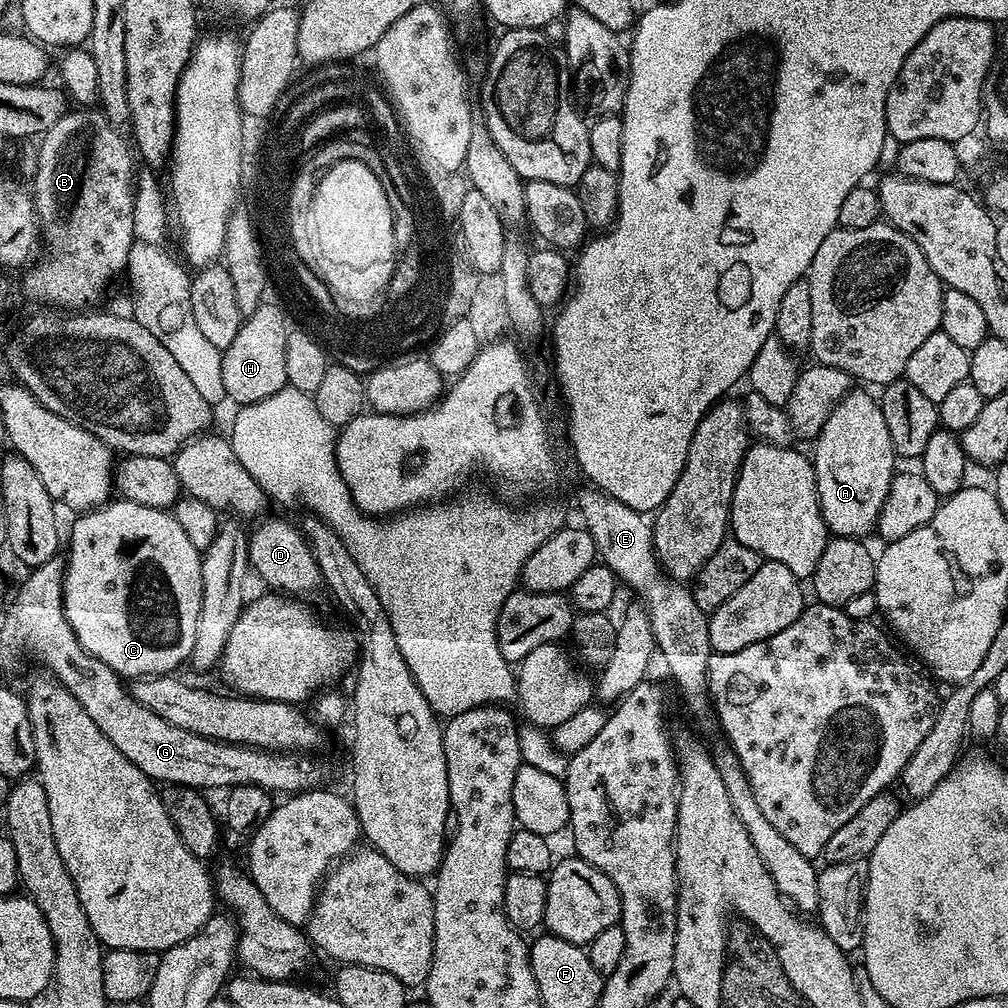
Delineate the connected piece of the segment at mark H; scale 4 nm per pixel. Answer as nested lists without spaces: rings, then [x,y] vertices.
[[[261,302],[258,310],[254,310],[254,314],[243,317],[238,334],[222,352],[221,370],[225,394],[229,401],[233,400],[236,403],[236,406],[262,402],[262,398],[278,394],[278,390],[286,387],[288,382],[286,338],[290,331],[289,317],[280,304],[268,303]]]

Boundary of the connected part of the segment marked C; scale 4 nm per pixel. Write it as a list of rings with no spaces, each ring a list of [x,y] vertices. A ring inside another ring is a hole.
[[[113,499],[107,504],[93,508],[75,517],[72,533],[66,536],[66,563],[64,566],[64,613],[78,638],[78,642],[98,662],[106,662],[110,670],[114,670],[121,678],[135,678],[137,676],[162,676],[175,673],[180,663],[187,661],[194,650],[194,638],[198,638],[198,610],[202,606],[202,570],[200,569],[201,552],[199,552],[186,538],[182,526],[172,517],[171,511],[150,506],[138,506],[138,502]]]

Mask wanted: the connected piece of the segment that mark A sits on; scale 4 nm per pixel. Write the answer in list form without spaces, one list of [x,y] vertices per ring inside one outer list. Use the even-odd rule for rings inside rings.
[[[849,390],[844,397],[834,406],[834,410],[830,414],[830,418],[826,418],[826,426],[822,426],[819,436],[815,437],[816,456],[814,455],[814,467],[816,469],[816,493],[820,499],[820,508],[822,510],[822,518],[826,522],[829,533],[832,536],[855,536],[857,538],[867,537],[867,532],[871,533],[875,529],[878,522],[878,514],[882,510],[882,506],[886,502],[886,494],[892,485],[893,476],[897,475],[898,457],[894,446],[890,442],[890,430],[886,430],[886,418],[882,418],[882,410],[880,409],[880,401],[874,395],[868,392],[856,392],[857,390]]]

